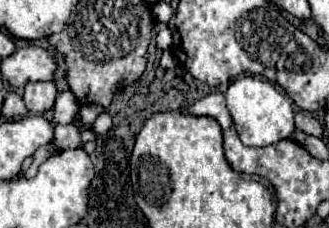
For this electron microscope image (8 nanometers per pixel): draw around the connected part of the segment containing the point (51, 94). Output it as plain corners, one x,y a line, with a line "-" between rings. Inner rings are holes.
29,82
25,86
25,106
29,112
37,112
37,114
45,114
53,108
57,98
57,88
53,82

